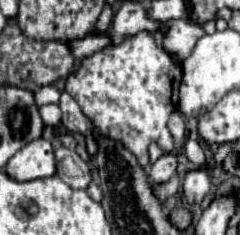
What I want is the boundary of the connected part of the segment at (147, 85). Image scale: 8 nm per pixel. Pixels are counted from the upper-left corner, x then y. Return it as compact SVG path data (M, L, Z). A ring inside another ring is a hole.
M139 32L119 46L107 46L93 56L81 58L79 70L65 82L65 92L69 92L91 118L95 134L123 142L125 148L137 156L139 164L147 166L147 146L151 140L165 152L171 152L175 146L167 118L179 102L179 78L181 66L155 44L151 32Z

